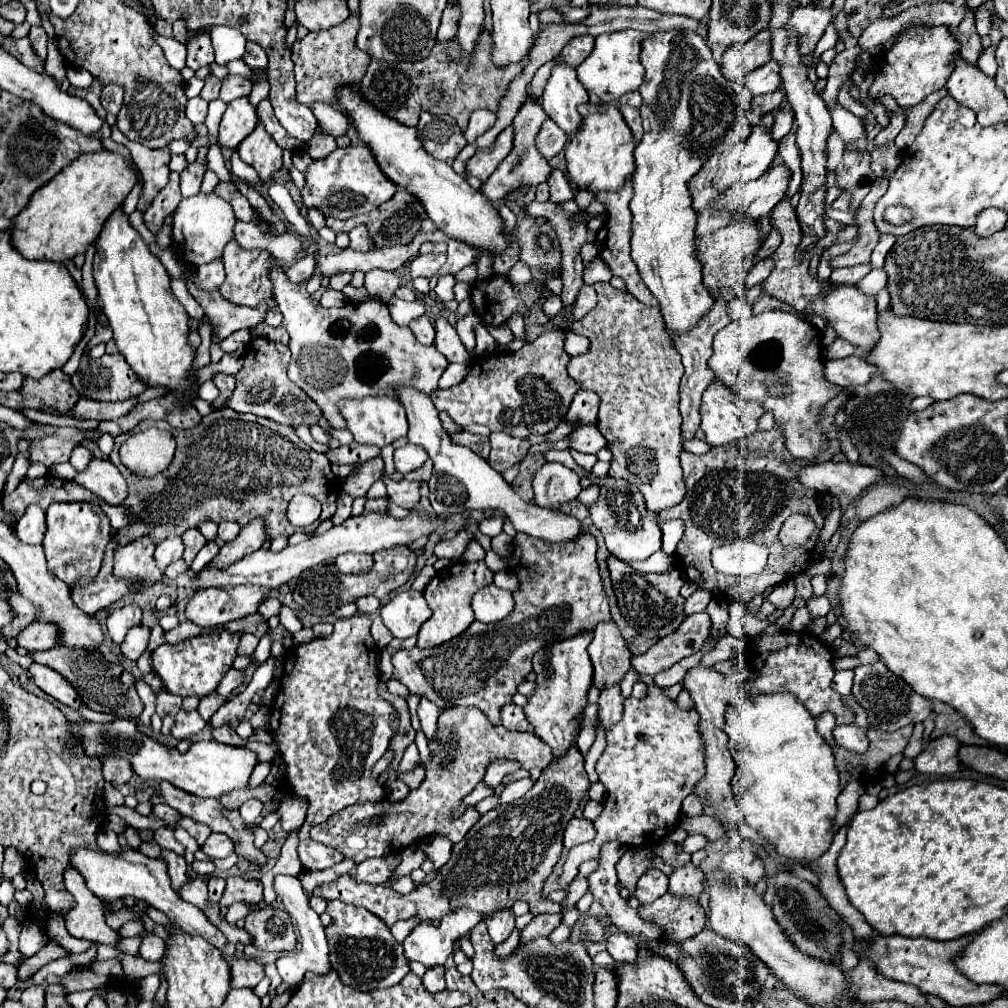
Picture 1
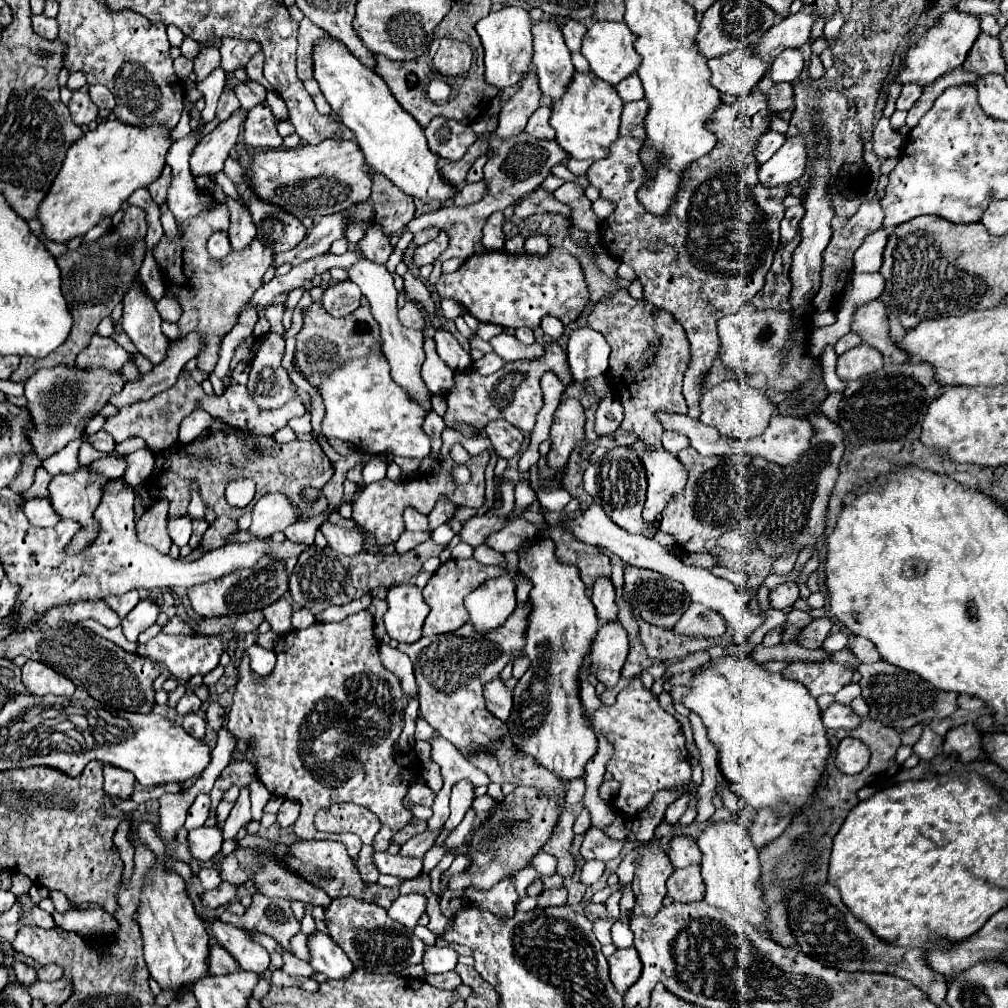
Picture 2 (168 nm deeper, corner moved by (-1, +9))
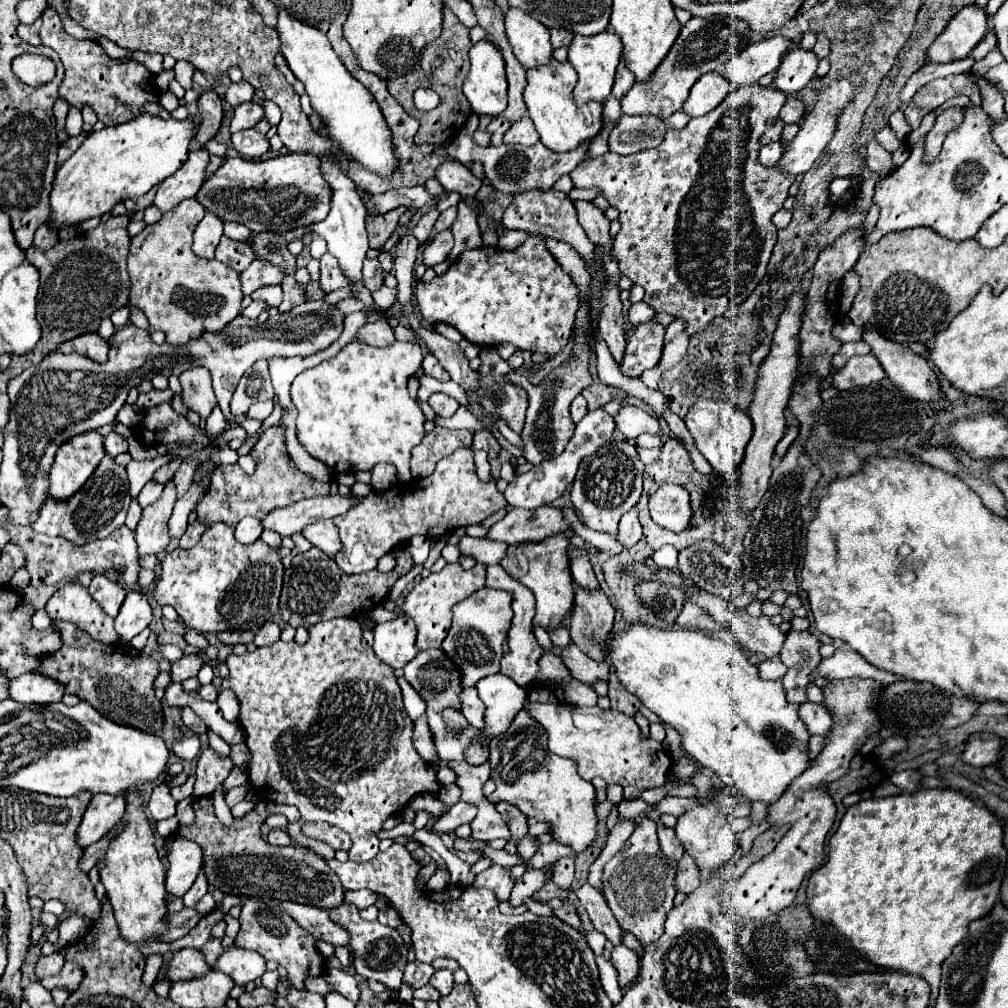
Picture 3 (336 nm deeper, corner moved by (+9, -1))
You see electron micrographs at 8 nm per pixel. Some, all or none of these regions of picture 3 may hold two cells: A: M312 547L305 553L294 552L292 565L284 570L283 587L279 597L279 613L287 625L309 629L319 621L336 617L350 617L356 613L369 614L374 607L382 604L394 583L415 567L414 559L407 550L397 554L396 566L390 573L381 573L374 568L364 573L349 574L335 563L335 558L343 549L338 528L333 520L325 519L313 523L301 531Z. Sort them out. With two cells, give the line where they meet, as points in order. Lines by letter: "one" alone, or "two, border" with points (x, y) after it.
A: two, border (312, 546), (315, 546), (334, 559)

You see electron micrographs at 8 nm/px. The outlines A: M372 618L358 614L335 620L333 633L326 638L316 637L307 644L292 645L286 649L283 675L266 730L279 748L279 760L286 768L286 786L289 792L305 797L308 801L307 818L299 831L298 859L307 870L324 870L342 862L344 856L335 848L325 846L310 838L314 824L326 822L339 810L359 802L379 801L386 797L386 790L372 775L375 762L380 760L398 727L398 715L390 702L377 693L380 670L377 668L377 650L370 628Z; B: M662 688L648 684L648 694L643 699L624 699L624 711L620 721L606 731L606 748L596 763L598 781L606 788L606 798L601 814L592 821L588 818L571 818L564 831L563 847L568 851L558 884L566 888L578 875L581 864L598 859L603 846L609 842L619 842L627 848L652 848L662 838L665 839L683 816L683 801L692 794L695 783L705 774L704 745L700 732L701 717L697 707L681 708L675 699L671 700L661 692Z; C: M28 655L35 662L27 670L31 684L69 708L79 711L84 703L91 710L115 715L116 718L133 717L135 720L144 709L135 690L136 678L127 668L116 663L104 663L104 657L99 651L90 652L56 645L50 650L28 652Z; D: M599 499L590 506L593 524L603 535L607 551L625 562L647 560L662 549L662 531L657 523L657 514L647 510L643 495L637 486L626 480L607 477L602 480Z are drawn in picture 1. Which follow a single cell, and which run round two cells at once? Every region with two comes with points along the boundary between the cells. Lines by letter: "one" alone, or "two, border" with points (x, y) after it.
A: one
B: two, border (594, 821), (595, 835), (586, 842), (578, 843), (568, 851)
C: two, border (35, 663), (42, 663), (56, 670), (84, 702)
D: one

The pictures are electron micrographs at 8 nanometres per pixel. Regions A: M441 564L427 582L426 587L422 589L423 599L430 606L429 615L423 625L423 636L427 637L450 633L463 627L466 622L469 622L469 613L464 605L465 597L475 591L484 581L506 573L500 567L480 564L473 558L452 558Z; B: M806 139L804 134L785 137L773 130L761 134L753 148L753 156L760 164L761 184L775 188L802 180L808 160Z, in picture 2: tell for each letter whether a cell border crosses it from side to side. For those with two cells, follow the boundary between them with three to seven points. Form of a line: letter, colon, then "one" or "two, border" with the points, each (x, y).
A: one
B: two, border (786, 137), (772, 156), (760, 164)

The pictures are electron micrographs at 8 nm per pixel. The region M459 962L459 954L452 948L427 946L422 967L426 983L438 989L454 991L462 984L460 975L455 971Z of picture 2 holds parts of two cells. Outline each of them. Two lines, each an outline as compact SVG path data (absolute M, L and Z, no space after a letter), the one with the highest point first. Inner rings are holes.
M427 946L422 967L426 974L440 974L455 970L459 962L459 954L452 948Z
M455 970L447 971L440 974L426 974L423 978L426 983L437 987L438 989L454 991L460 984L462 984L460 975Z

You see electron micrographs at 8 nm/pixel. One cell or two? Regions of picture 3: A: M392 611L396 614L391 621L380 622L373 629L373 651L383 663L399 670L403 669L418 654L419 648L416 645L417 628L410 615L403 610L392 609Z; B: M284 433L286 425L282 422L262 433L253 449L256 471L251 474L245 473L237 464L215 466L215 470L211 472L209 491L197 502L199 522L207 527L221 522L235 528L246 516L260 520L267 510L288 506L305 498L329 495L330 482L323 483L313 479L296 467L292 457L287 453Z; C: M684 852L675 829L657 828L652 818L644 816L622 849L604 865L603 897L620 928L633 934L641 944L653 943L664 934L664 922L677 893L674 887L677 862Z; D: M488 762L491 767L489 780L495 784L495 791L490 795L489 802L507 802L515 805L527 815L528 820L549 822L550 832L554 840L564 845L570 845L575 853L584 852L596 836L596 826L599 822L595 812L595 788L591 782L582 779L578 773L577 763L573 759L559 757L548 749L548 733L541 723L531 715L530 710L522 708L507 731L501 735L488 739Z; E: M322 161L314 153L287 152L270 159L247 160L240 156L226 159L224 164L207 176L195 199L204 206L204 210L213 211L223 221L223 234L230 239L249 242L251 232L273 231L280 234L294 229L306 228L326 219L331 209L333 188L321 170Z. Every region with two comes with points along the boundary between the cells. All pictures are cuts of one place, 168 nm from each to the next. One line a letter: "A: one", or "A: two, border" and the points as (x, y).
A: one
B: one
C: two, border (657, 828), (656, 836), (659, 842), (659, 849), (667, 858), (676, 862)
D: one
E: two, border (223, 222), (228, 220), (241, 222), (250, 232)

